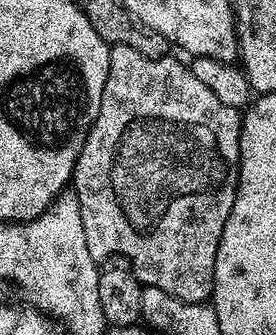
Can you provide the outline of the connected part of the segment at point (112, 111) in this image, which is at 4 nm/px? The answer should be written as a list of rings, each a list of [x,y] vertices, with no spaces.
[[[114,45],[110,48],[110,71],[106,75],[106,87],[102,87],[102,107],[86,135],[86,143],[82,143],[82,151],[78,155],[78,163],[72,172],[71,184],[79,196],[82,207],[82,228],[86,230],[86,247],[90,247],[90,255],[97,263],[109,260],[111,253],[121,253],[132,273],[140,281],[141,286],[153,285],[162,287],[176,299],[183,301],[207,302],[212,295],[214,283],[214,259],[218,255],[218,243],[222,239],[222,231],[226,227],[226,219],[230,219],[230,211],[234,207],[234,199],[238,191],[240,178],[240,122],[242,113],[237,106],[222,103],[202,79],[191,68],[187,69],[180,61],[161,55],[147,57],[129,45]]]

